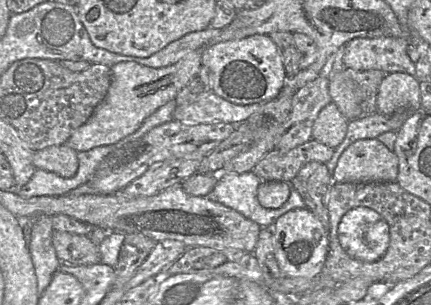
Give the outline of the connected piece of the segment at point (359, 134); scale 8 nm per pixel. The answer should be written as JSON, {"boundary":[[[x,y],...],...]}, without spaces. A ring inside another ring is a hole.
{"boundary":[[[379,112],[349,121],[344,140],[334,149],[332,158],[325,164],[329,172],[333,175],[341,154],[355,141],[377,138],[388,149],[394,151],[397,137],[397,131],[392,130],[390,116]]]}

